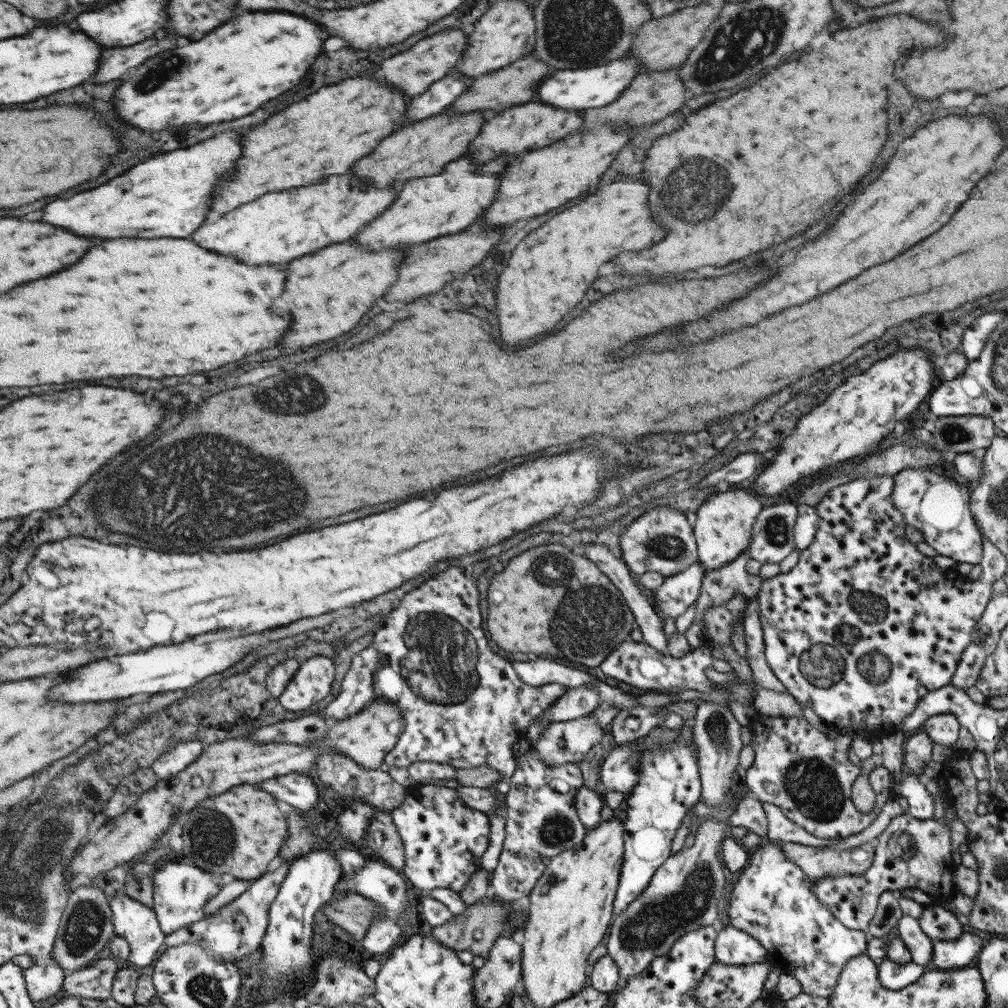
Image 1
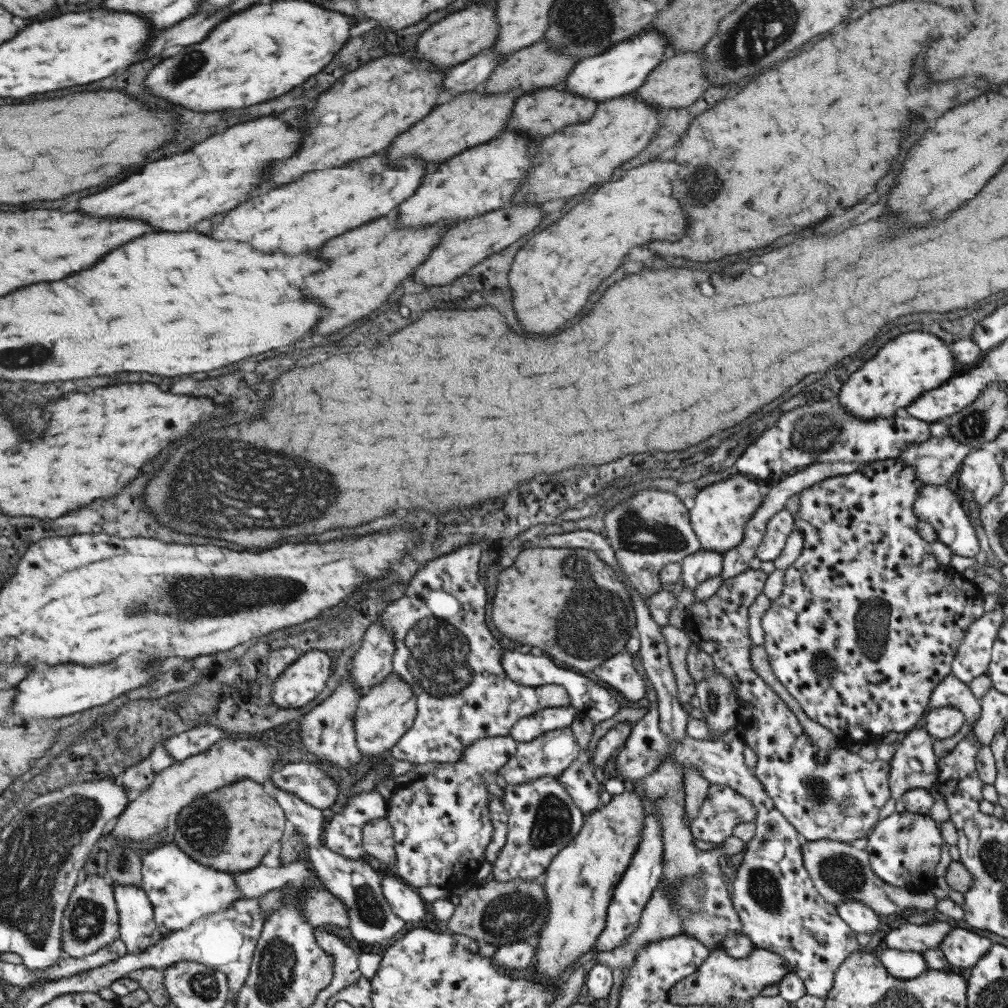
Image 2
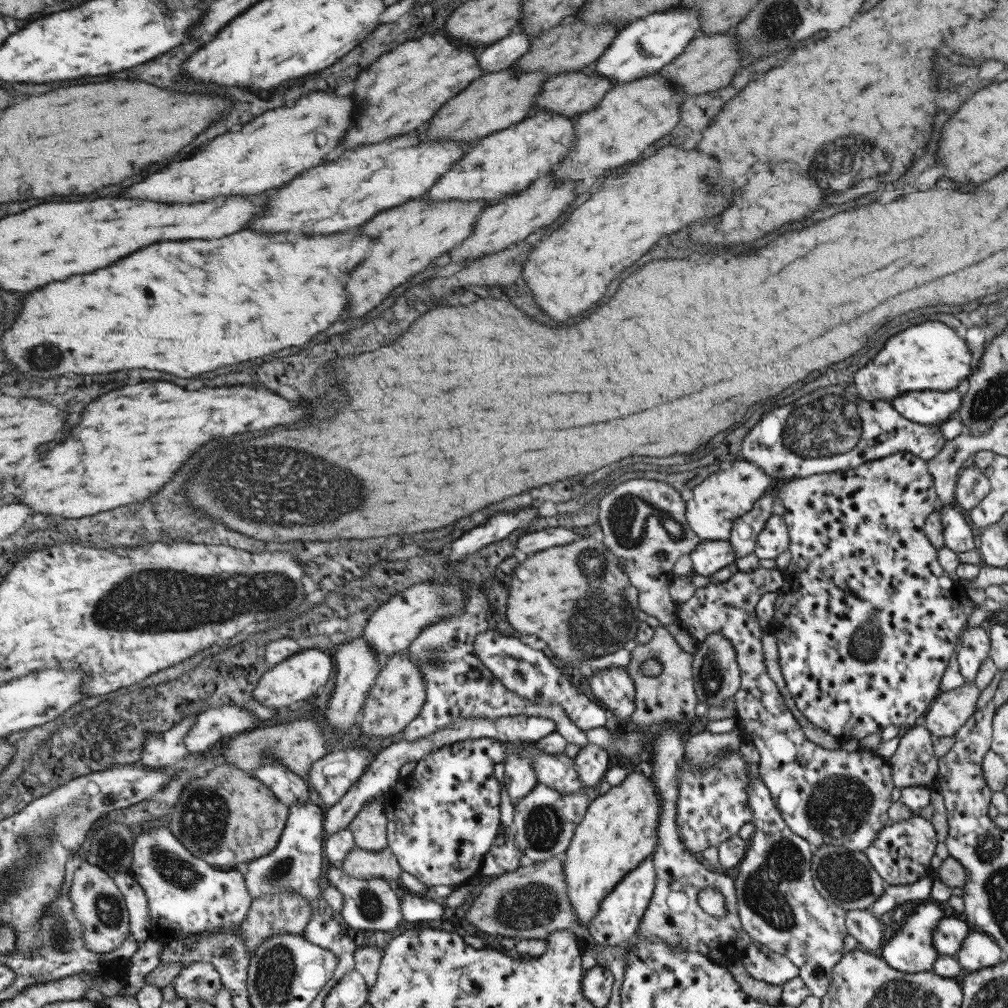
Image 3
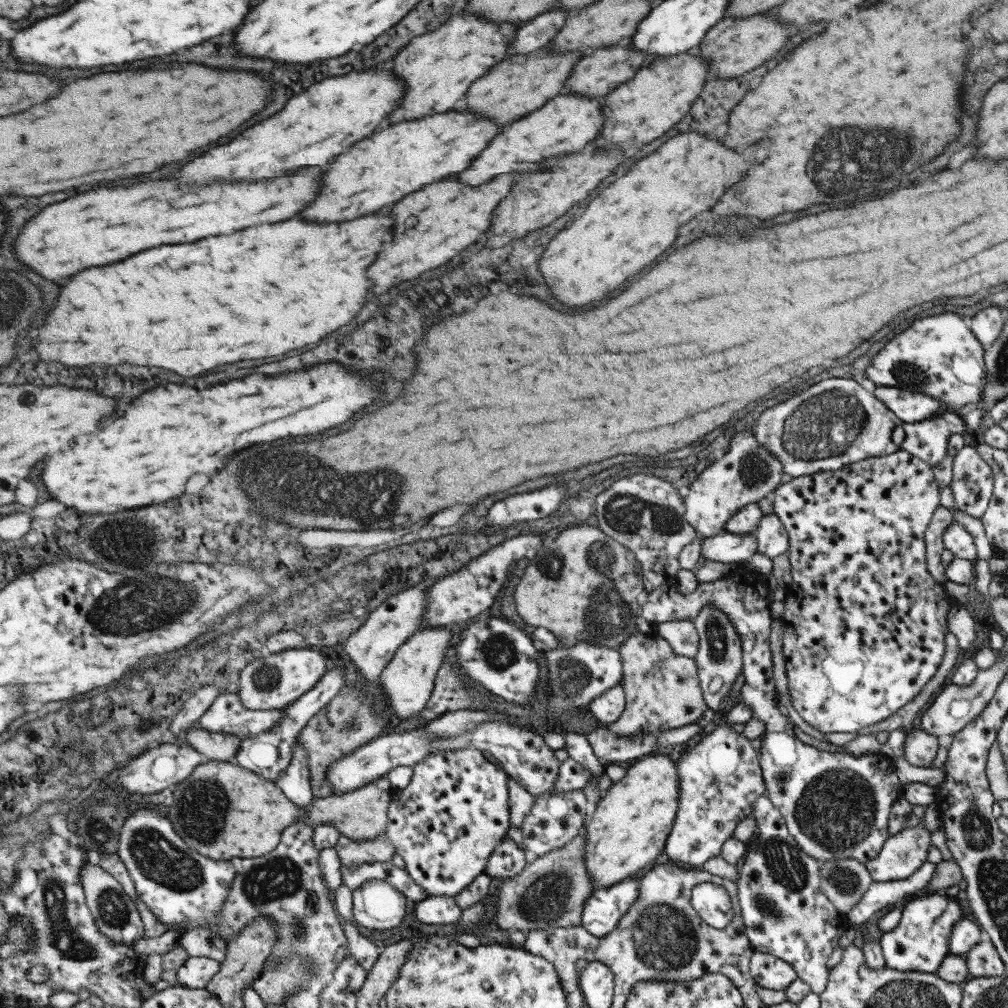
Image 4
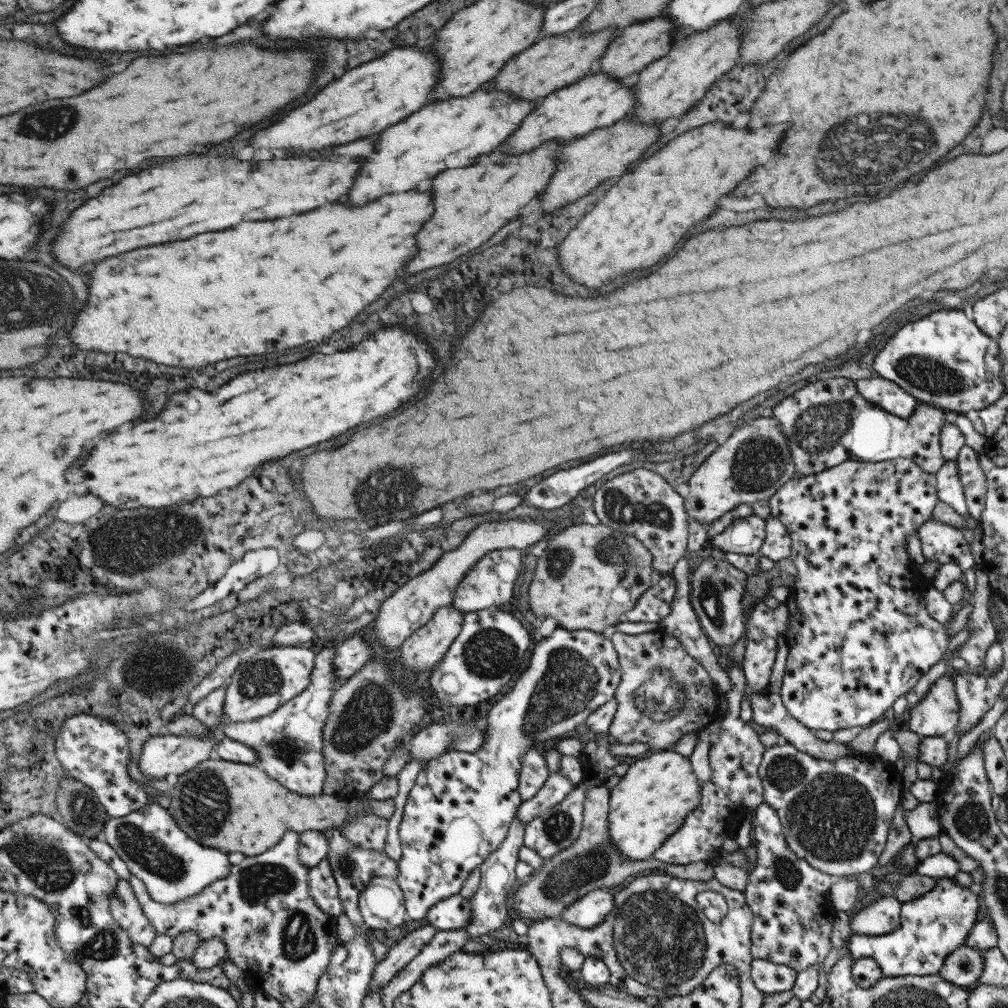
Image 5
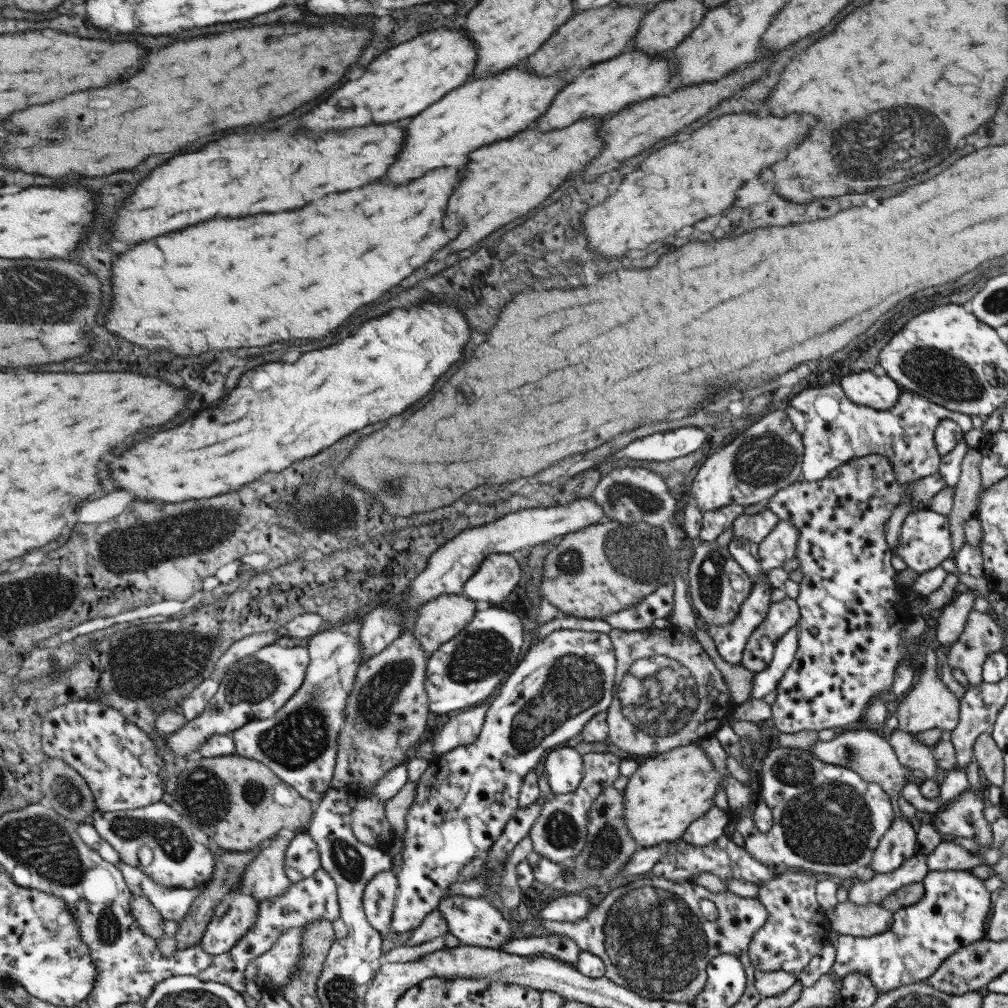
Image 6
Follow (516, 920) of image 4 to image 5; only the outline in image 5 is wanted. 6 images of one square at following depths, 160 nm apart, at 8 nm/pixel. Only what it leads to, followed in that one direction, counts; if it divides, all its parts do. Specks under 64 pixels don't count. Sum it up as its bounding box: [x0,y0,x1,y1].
[513,783,714,923]

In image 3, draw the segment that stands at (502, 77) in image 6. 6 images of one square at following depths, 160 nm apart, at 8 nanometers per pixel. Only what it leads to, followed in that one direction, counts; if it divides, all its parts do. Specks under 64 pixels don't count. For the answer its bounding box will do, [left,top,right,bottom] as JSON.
[251,132,465,234]

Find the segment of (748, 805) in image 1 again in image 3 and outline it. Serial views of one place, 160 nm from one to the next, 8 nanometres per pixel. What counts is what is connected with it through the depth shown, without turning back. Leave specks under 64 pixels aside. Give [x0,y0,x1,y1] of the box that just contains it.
[675,750,752,855]

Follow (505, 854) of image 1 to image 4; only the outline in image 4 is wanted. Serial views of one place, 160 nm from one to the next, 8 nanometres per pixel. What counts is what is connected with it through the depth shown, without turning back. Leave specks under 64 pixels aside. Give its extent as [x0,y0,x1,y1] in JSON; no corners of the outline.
[520,789,587,857]

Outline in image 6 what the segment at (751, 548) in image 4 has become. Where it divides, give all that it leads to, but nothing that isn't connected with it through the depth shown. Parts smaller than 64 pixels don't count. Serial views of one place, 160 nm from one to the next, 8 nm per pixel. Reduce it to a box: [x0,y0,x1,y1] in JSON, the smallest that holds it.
[731,508,779,545]

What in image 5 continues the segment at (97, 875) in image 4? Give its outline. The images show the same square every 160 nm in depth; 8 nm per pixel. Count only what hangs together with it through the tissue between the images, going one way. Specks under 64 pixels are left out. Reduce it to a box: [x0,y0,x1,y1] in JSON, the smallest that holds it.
[111,879,158,946]

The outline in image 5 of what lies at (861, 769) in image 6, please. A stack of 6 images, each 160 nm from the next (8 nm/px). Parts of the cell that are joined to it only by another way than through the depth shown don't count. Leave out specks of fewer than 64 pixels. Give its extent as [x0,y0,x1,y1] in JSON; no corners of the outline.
[744,689,942,840]

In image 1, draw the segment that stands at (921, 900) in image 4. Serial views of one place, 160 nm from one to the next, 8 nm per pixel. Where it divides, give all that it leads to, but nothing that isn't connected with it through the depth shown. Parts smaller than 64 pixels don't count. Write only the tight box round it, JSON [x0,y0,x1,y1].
[877,958,923,990]

